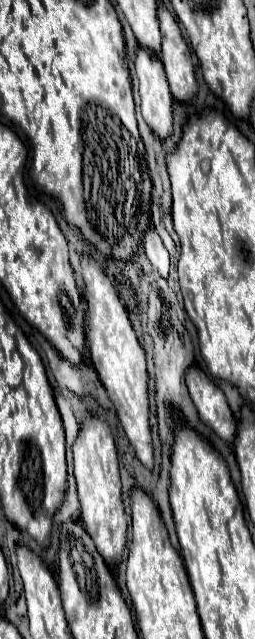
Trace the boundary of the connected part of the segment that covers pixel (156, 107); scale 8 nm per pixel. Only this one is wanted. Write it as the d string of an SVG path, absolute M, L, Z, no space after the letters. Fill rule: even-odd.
M139 49L135 71L139 77L141 115L159 139L167 139L173 133L173 95L161 61L151 51Z

